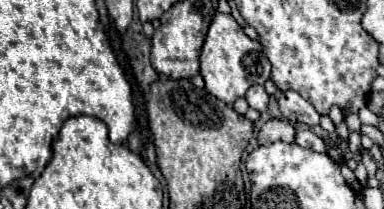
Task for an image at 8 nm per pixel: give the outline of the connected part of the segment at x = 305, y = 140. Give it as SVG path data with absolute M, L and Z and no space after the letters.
M309 129L297 131L297 135L295 135L295 143L301 145L301 147L311 147L313 151L319 151L319 153L327 153L327 151L329 151L327 143L325 143L319 135L315 135L313 131L309 131Z

